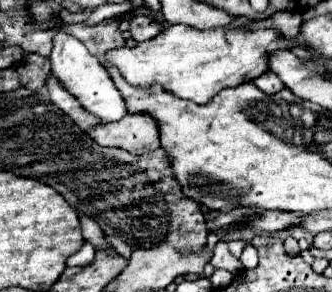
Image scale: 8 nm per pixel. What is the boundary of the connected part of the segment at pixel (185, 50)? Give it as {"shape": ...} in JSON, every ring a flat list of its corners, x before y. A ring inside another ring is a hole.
{"shape":[[171,25,157,37,137,43,133,49,121,47,107,51,107,61,123,73,123,79,135,87,151,87,159,83,165,91,195,103,209,103,221,89,235,87,255,79,267,71,267,55,275,47,293,47,275,29,241,31,233,27,217,27,197,31,185,25]]}

